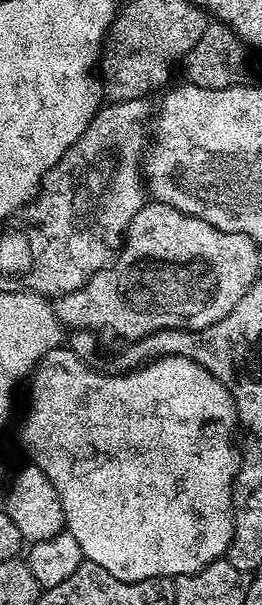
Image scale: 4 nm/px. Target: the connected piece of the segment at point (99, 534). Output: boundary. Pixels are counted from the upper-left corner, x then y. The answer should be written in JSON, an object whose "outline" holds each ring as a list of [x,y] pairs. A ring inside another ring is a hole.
{"outline":[[[57,348],[46,352],[46,356],[42,356],[42,360],[36,363],[36,368],[30,375],[32,387],[28,390],[28,411],[25,412],[24,423],[20,426],[20,446],[28,453],[27,461],[46,472],[46,476],[50,476],[50,484],[54,484],[62,500],[66,533],[78,540],[87,561],[98,564],[98,568],[106,568],[110,576],[123,582],[141,582],[151,578],[175,580],[184,574],[198,572],[206,568],[206,564],[225,557],[234,532],[232,485],[235,484],[236,474],[240,470],[241,455],[237,442],[236,405],[232,393],[213,374],[206,372],[206,368],[182,356],[160,358],[146,366],[124,372],[128,374],[99,374],[98,371],[96,366],[88,366],[81,358],[74,356],[72,350]]]}

